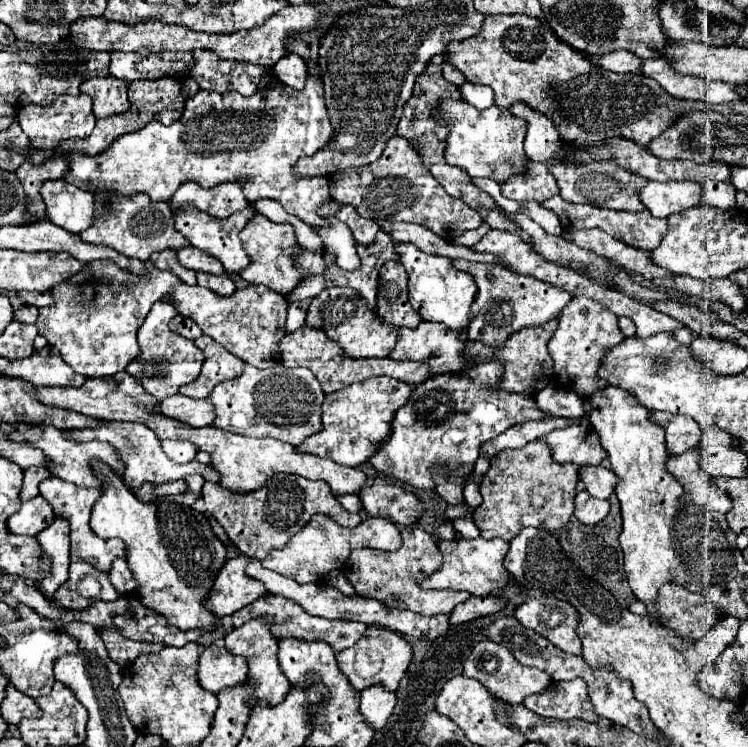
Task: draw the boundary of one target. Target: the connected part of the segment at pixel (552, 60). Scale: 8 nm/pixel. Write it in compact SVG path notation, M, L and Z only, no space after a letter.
M524 14L486 16L482 32L476 38L464 40L462 44L452 44L446 60L458 66L458 70L466 76L468 82L488 84L494 90L496 106L508 108L516 102L524 102L532 110L550 118L560 138L578 148L598 146L608 138L628 138L646 148L656 136L666 132L678 118L686 116L688 112L702 112L712 108L704 102L672 98L658 82L644 78L642 74L616 74L602 70L600 66L592 64L586 54L576 52L572 46L564 44L554 32L546 30L538 18Z

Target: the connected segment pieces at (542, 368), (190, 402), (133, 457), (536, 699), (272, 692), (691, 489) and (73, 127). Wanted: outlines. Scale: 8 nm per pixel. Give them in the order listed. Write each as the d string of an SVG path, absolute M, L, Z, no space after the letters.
M548 322L546 326L536 326L536 328L522 328L514 334L508 336L508 340L504 342L504 346L492 348L480 340L466 340L462 358L464 358L464 366L458 372L448 372L454 376L462 376L466 374L470 368L474 368L478 362L486 362L486 360L494 360L502 364L502 378L498 382L498 388L502 392L516 392L516 394L538 394L540 390L544 390L550 382L552 382L552 358L546 350L546 344L550 340L550 336L556 330L556 322Z
M174 394L174 396L164 398L160 402L160 406L154 408L154 412L164 414L164 416L174 418L174 420L180 420L188 426L196 426L196 428L210 426L214 420L212 402L208 398L206 400L194 400L194 398L188 398L182 394Z
M104 422L104 426L96 426L96 430L72 430L72 438L80 438L80 442L86 440L106 440L112 442L112 446L116 446L116 450L120 450L120 458L126 464L126 484L130 488L140 486L142 482L152 482L152 484L164 484L164 482L172 482L172 480L180 480L186 478L190 474L202 474L204 480L210 482L218 482L218 474L212 466L208 464L200 464L196 460L188 462L188 464L174 464L172 460L168 460L168 456L164 454L162 446L160 446L160 438L148 430L148 426L144 424L136 424L136 422Z
M580 678L568 682L552 682L552 686L548 686L544 694L528 696L524 700L524 706L544 718L582 718L586 722L600 720L600 716L596 716L592 710L590 696L586 692L586 682Z
M246 622L240 628L234 628L230 634L226 634L224 638L224 646L228 652L238 654L242 658L246 658L248 662L248 698L246 704L250 708L258 706L260 702L266 702L268 706L276 706L280 704L286 694L290 692L292 686L288 686L288 678L284 678L284 674L280 672L280 666L276 662L276 654L278 654L278 642L272 638L268 626L264 626L264 622Z
M700 446L688 448L680 456L668 456L666 470L682 484L684 494L680 496L682 504L694 504L702 508L728 514L732 510L732 500L726 490L722 490L712 476L700 468Z
M80 94L80 96L60 96L50 106L36 106L36 104L22 106L18 110L18 122L36 150L54 150L62 140L88 138L96 126L96 116L92 114L92 100L86 94Z

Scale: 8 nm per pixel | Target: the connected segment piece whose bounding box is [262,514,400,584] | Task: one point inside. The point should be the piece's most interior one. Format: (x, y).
(321, 546)

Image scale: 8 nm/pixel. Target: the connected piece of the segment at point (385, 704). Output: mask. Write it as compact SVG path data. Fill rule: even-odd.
M370 686L368 690L360 692L360 712L364 714L364 720L368 722L368 726L372 726L372 730L380 730L388 722L394 704L394 692L388 692L382 686Z

